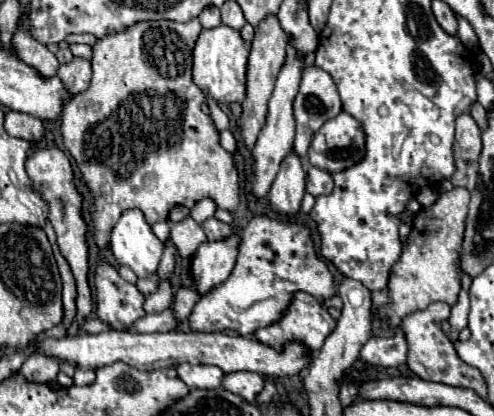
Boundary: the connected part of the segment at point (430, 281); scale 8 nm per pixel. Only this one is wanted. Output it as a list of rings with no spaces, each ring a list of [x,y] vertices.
[[[453,187],[451,191],[439,193],[433,205],[421,207],[415,215],[411,233],[403,243],[401,259],[393,265],[387,287],[373,293],[373,311],[379,311],[379,317],[385,317],[389,325],[397,327],[405,315],[427,309],[433,301],[443,301],[449,305],[457,303],[457,295],[461,291],[459,255],[465,233],[467,205],[469,191]]]

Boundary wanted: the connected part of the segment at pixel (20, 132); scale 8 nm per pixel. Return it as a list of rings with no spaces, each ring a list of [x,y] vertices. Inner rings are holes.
[[[9,111],[5,115],[5,131],[11,137],[25,139],[29,143],[39,143],[43,137],[43,123],[41,123],[41,119],[37,119],[33,115]]]

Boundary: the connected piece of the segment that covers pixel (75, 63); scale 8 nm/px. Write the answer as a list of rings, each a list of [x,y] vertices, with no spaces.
[[[75,57],[71,63],[59,67],[57,77],[63,81],[65,91],[71,97],[75,97],[75,95],[83,93],[89,87],[89,81],[91,81],[91,63],[85,61],[85,59]]]

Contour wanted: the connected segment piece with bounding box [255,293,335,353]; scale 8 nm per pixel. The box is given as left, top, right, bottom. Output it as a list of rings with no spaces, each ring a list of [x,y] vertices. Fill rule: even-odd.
[[[295,293],[295,297],[293,297],[289,309],[285,311],[285,315],[283,315],[277,323],[259,329],[259,331],[255,333],[255,337],[257,337],[263,345],[269,345],[269,347],[273,347],[273,349],[277,349],[277,351],[281,351],[283,345],[289,343],[289,341],[299,341],[299,343],[303,343],[303,345],[307,347],[309,353],[317,353],[317,351],[321,349],[323,341],[327,339],[327,335],[329,335],[333,329],[335,329],[335,319],[329,315],[329,311],[327,311],[315,297],[311,297],[311,295],[307,295],[307,293]]]

